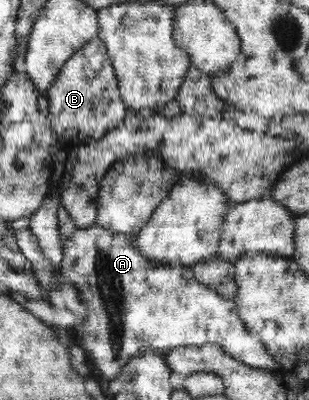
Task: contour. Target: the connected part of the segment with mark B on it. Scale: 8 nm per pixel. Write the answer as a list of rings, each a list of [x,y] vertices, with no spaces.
[[[98,37],[65,62],[46,96],[49,102],[47,119],[61,144],[82,146],[96,141],[124,120],[129,111],[117,84],[105,43]]]

